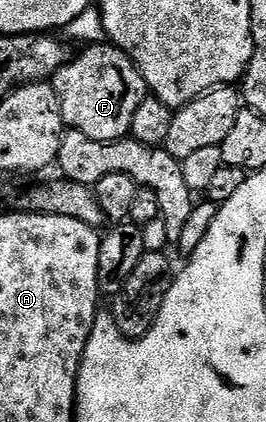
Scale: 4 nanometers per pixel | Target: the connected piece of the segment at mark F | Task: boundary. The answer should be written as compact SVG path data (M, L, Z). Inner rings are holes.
M111 42L90 44L81 52L81 56L73 55L63 64L50 81L58 94L65 125L94 142L123 140L131 133L138 106L149 95L148 83L132 59Z

